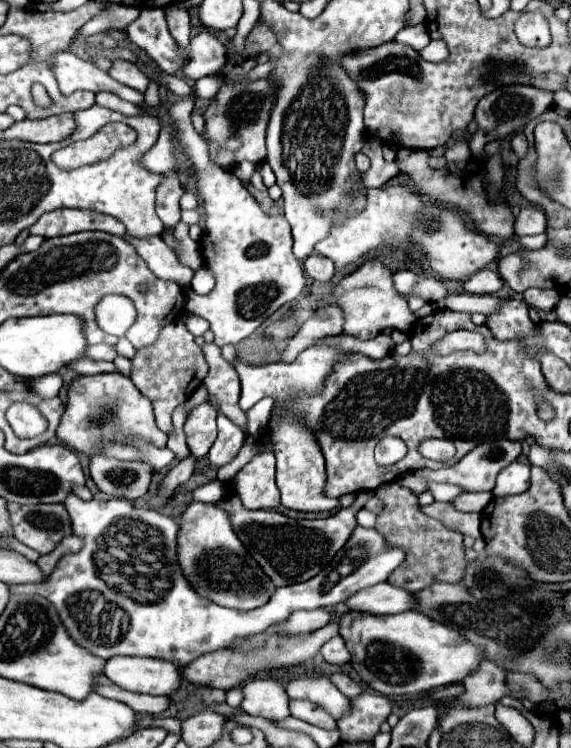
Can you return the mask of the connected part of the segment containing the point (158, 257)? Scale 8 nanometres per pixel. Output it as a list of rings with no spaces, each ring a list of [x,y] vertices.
[[[126,235],[126,239],[136,247],[138,255],[160,279],[174,279],[180,287],[190,287],[194,271],[178,261],[176,253],[162,241],[162,237],[134,239]]]

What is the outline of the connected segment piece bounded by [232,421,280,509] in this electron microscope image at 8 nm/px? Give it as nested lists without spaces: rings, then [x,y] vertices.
[[[270,421],[268,431],[260,439],[262,447],[264,447],[262,453],[256,455],[232,481],[232,487],[240,495],[246,509],[276,509],[280,505],[280,493],[278,493],[278,487],[274,483],[274,455],[272,455],[272,449],[270,449],[270,429],[272,429],[272,425],[274,423]]]

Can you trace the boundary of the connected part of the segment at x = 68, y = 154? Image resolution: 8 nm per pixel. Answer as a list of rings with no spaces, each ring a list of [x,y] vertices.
[[[110,123],[102,127],[94,137],[86,141],[78,141],[70,147],[60,147],[52,155],[54,163],[66,171],[78,169],[82,165],[98,163],[102,159],[108,159],[114,151],[126,149],[136,143],[136,131],[124,123]]]

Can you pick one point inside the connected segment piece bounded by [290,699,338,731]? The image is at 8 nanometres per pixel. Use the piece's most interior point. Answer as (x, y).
(306, 710)

